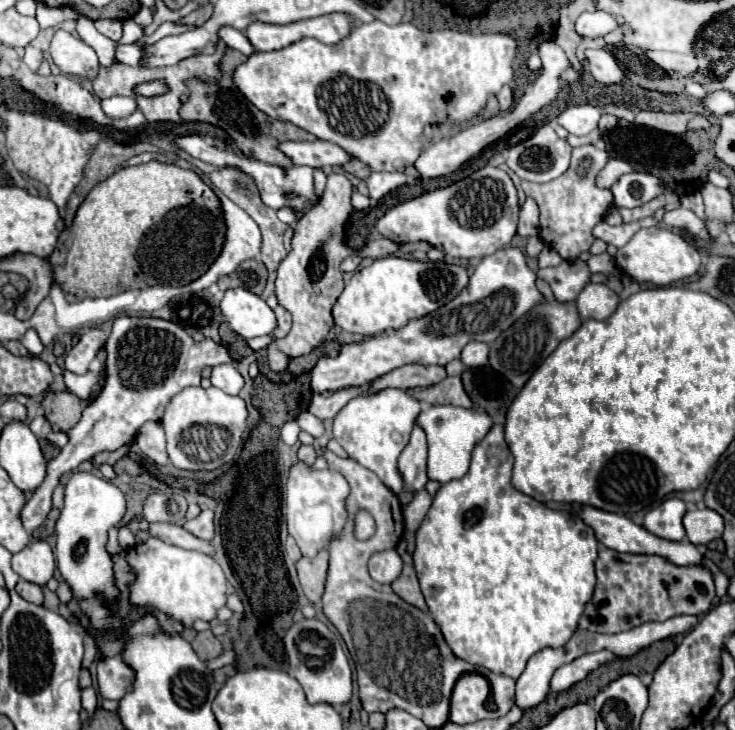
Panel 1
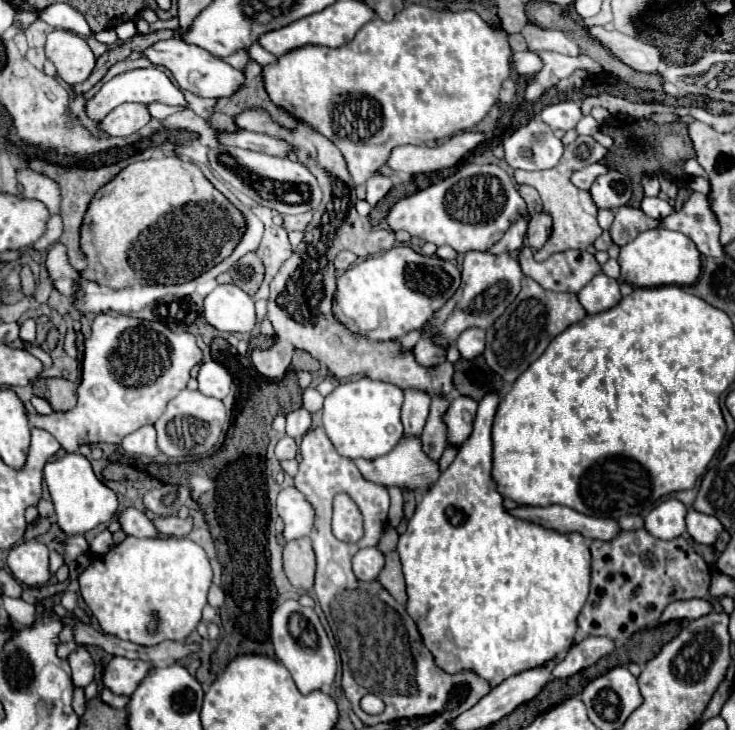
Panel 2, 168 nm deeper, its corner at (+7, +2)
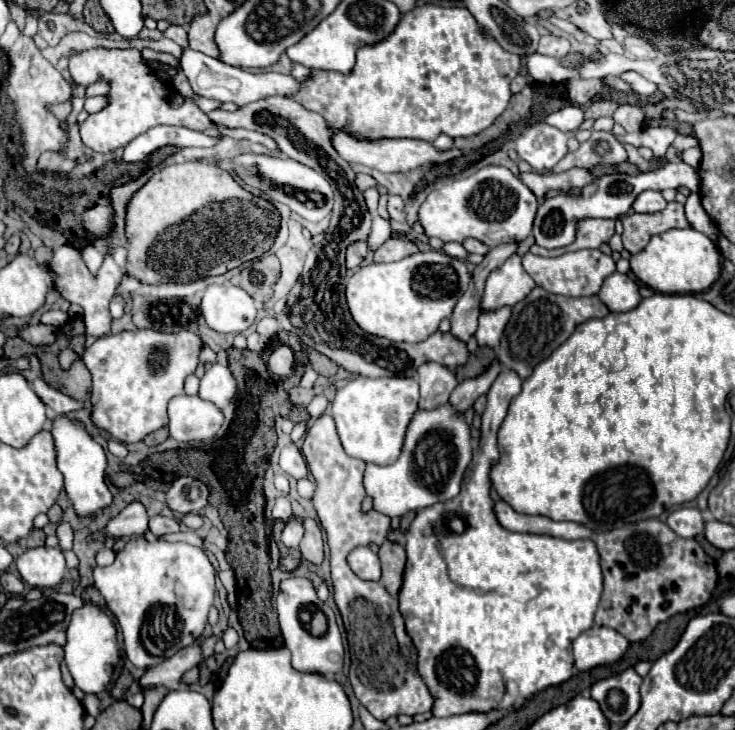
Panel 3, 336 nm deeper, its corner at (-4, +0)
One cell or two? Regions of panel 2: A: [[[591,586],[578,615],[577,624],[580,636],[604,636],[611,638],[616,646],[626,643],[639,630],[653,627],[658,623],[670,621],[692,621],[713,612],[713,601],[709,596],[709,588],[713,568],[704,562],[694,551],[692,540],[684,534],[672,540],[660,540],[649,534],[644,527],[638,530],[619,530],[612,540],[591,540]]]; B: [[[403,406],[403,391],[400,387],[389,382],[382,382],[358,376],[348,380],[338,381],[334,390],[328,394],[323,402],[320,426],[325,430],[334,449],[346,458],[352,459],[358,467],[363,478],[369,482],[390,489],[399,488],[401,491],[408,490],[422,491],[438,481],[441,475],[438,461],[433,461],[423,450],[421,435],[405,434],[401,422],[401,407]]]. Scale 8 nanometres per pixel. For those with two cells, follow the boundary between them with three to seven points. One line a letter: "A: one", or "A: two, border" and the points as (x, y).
A: two, border (709, 599), (694, 597), (673, 601), (658, 618), (659, 622)
B: two, border (404, 433), (392, 449), (384, 455), (370, 459), (358, 457), (353, 461)

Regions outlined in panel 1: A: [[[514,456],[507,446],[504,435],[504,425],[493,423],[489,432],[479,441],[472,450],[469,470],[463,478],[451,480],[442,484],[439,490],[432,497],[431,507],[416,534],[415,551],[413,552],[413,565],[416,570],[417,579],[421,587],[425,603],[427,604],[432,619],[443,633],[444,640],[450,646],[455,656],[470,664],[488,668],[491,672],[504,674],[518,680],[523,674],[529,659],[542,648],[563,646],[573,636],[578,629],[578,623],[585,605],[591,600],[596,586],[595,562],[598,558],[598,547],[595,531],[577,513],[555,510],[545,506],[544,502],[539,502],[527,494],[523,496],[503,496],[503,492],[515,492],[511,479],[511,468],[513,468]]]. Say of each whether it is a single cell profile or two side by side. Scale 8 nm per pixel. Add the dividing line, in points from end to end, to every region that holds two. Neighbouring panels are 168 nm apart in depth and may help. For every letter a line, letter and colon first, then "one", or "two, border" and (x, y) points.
A: one

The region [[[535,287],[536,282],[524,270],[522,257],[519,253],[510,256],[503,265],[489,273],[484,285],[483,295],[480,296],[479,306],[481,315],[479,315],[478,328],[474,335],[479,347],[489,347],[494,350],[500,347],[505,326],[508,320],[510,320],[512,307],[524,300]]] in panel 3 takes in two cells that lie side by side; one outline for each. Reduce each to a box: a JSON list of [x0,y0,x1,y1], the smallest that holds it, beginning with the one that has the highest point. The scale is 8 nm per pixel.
[[480,253,536,312],[474,307,512,350]]

